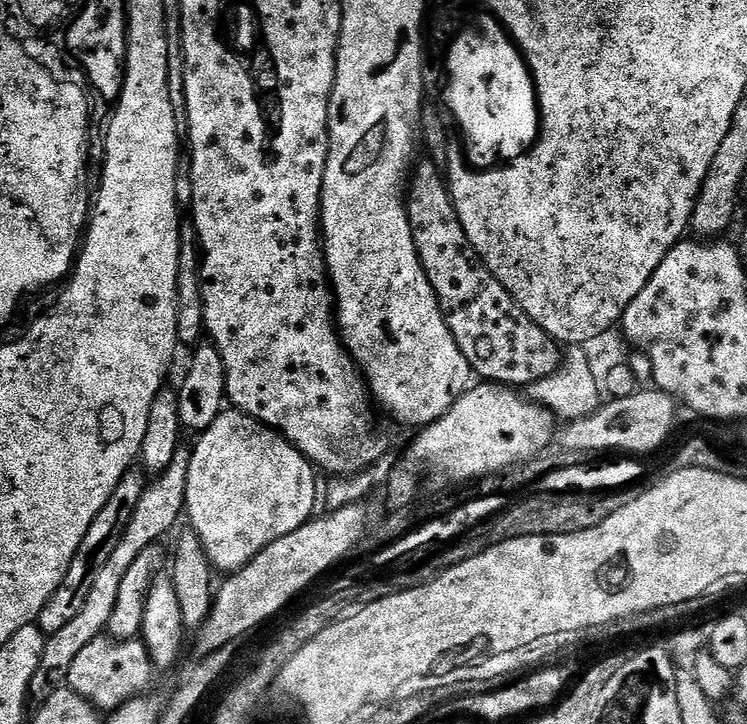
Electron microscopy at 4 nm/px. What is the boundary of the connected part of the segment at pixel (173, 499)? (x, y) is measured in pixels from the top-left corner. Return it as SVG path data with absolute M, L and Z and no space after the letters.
M182 446L174 454L174 462L165 472L159 473L156 480L147 485L134 510L134 518L130 518L130 526L126 526L126 534L122 534L122 542L118 542L118 550L110 554L110 562L102 574L98 574L94 582L94 590L90 590L90 598L86 598L86 606L82 606L82 614L78 614L62 630L58 630L44 642L42 662L34 674L34 678L28 687L28 699L33 705L39 706L50 698L59 688L65 687L70 674L70 666L74 658L78 658L79 652L94 638L105 635L110 614L114 614L114 602L118 602L118 590L122 587L122 578L126 578L126 570L138 559L138 554L146 550L151 544L160 544L163 536L179 522L180 516L185 515L187 502L187 472L191 464L192 453L187 447Z

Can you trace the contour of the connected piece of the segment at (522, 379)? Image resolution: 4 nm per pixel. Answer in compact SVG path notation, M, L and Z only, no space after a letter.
M424 158L419 164L420 161L411 173L410 187L406 192L408 221L412 227L414 246L418 250L422 270L426 270L426 278L432 283L438 306L446 318L446 326L450 326L450 334L454 334L454 342L458 342L458 350L462 350L466 362L470 362L473 373L481 381L497 386L529 386L550 378L561 368L561 345L550 334L546 334L542 326L534 323L530 314L526 314L526 310L522 310L519 302L512 297L510 290L506 290L506 286L498 282L495 274L477 256L456 213L452 193L448 191L448 181L441 165L433 162L431 158Z

